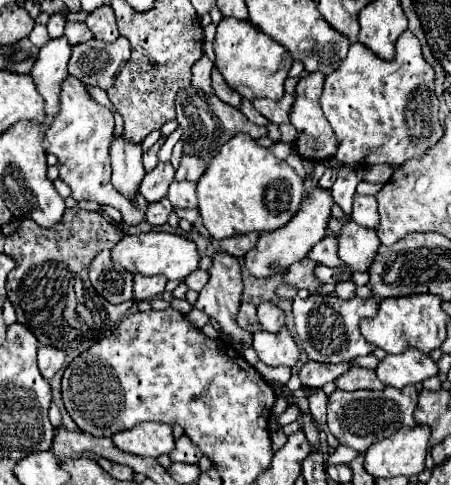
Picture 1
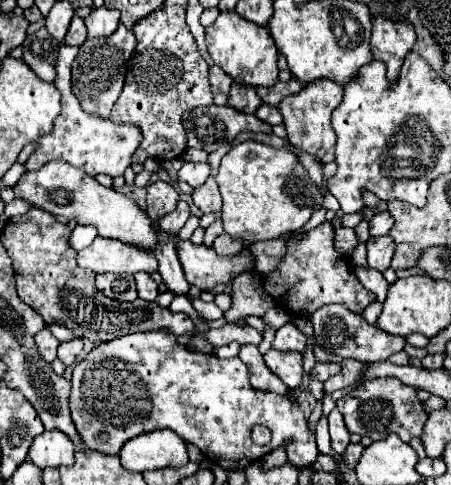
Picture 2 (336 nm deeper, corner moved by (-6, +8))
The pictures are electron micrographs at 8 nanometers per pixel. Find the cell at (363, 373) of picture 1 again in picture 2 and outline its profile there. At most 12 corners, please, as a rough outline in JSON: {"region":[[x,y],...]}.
{"region":[[338,360],[342,370],[324,382],[326,394],[362,380],[366,364]]}

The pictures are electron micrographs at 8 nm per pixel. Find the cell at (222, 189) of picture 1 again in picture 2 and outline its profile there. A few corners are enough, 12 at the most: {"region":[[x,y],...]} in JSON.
{"region":[[254,140],[222,158],[224,232],[296,232],[322,208],[298,156]]}

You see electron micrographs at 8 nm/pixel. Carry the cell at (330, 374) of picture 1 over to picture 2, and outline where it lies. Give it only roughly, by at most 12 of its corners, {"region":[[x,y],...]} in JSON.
{"region":[[316,362],[310,376],[314,380],[326,382],[330,376],[340,372],[336,362]]}

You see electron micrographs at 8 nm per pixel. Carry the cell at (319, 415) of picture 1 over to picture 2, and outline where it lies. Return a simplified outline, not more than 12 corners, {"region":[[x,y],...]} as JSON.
{"region":[[338,408],[328,416],[332,448],[342,454],[350,444],[350,432]]}

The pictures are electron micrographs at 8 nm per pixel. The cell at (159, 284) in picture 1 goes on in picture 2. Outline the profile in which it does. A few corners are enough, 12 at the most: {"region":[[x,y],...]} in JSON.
{"region":[[136,274],[138,296],[154,302],[158,284],[150,274]]}

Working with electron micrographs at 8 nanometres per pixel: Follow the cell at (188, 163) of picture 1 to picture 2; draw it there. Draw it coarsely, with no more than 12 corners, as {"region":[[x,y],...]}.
{"region":[[184,162],[178,180],[198,188],[210,176],[208,162]]}

